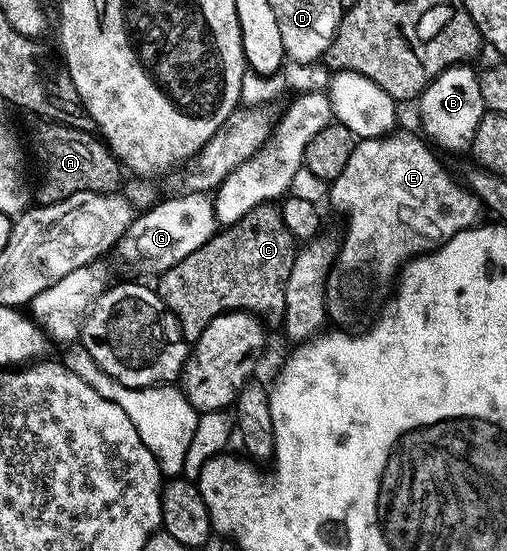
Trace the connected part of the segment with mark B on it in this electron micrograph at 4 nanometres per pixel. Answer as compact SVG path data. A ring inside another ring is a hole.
M462 64L452 66L450 70L444 70L419 96L419 103L421 102L421 126L426 130L424 133L428 135L430 139L433 137L445 150L468 151L475 140L475 132L479 128L479 120L487 112L485 101L479 92L478 71L476 69L473 71L471 67L472 65Z

